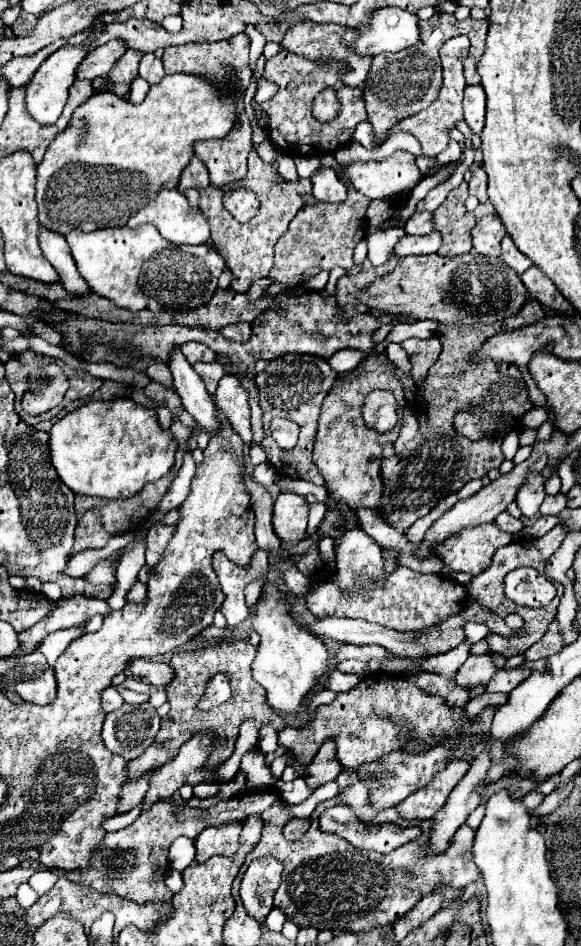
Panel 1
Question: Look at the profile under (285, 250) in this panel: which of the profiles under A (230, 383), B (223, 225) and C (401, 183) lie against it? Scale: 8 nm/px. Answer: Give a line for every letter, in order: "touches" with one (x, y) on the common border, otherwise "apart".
A: apart
B: touches (278, 240)
C: touches (359, 192)

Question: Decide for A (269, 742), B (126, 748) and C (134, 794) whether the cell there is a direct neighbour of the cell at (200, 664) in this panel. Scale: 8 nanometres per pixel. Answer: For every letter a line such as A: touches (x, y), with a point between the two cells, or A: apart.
A: touches (271, 723)
B: touches (150, 743)
C: touches (142, 773)

